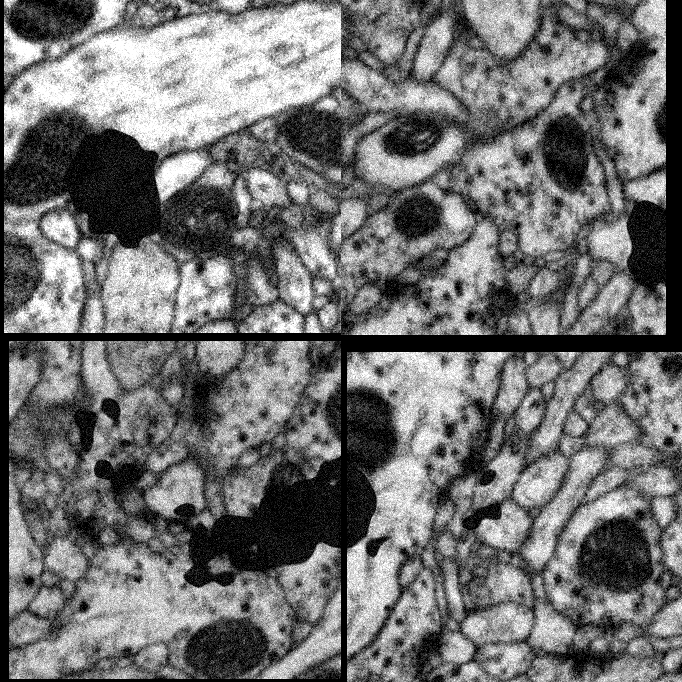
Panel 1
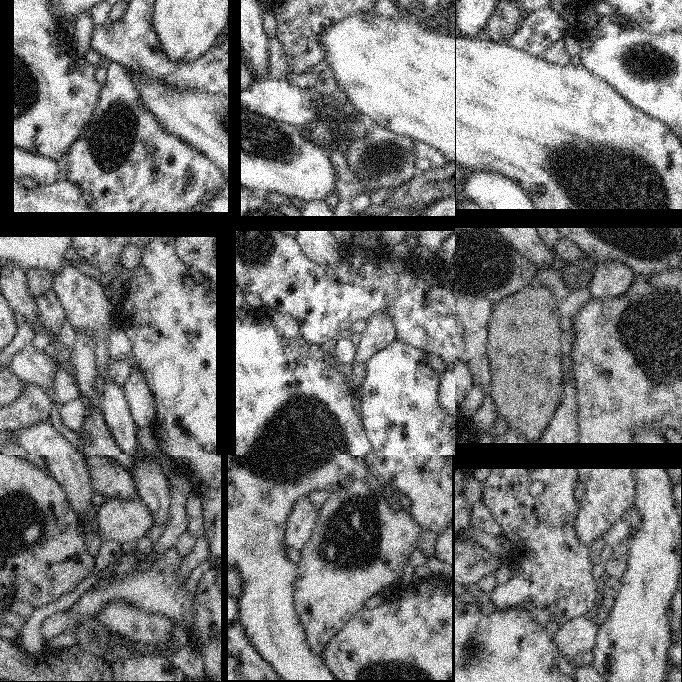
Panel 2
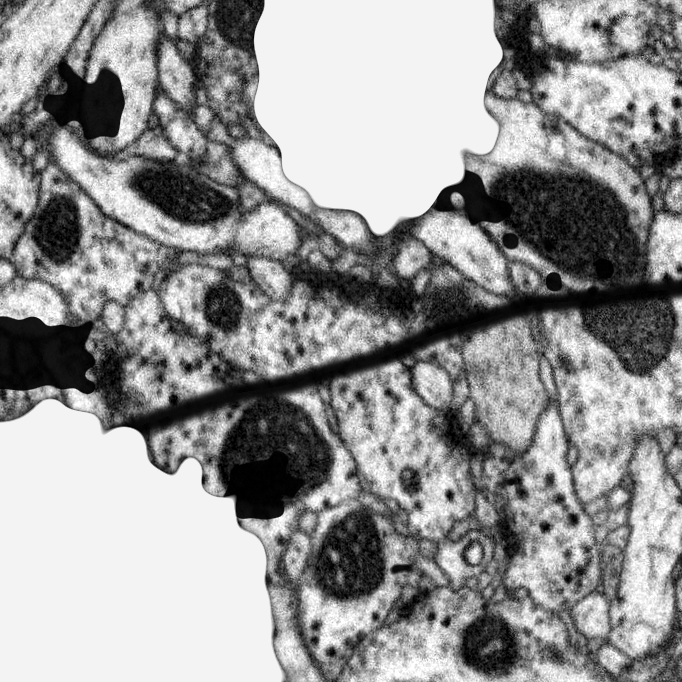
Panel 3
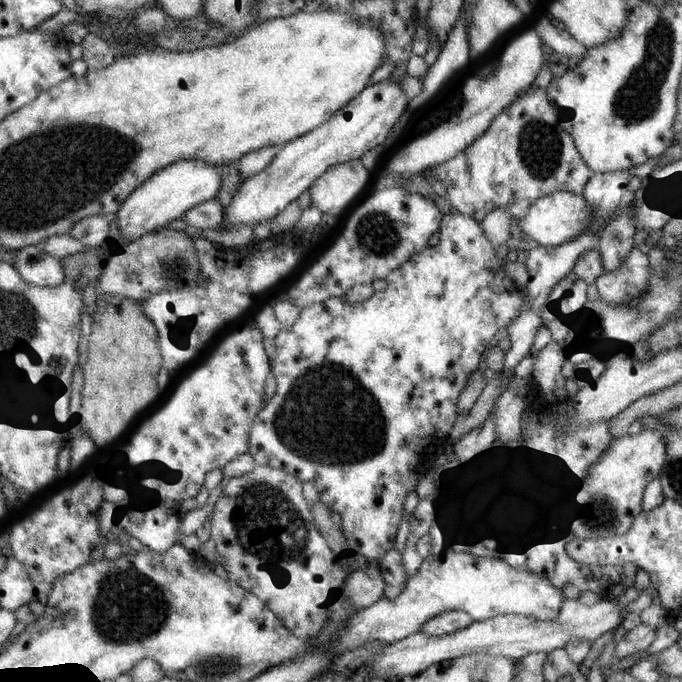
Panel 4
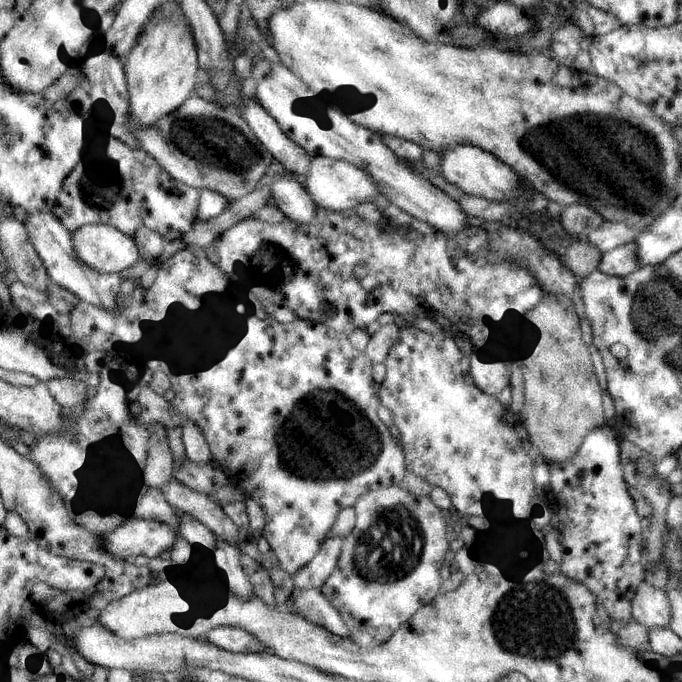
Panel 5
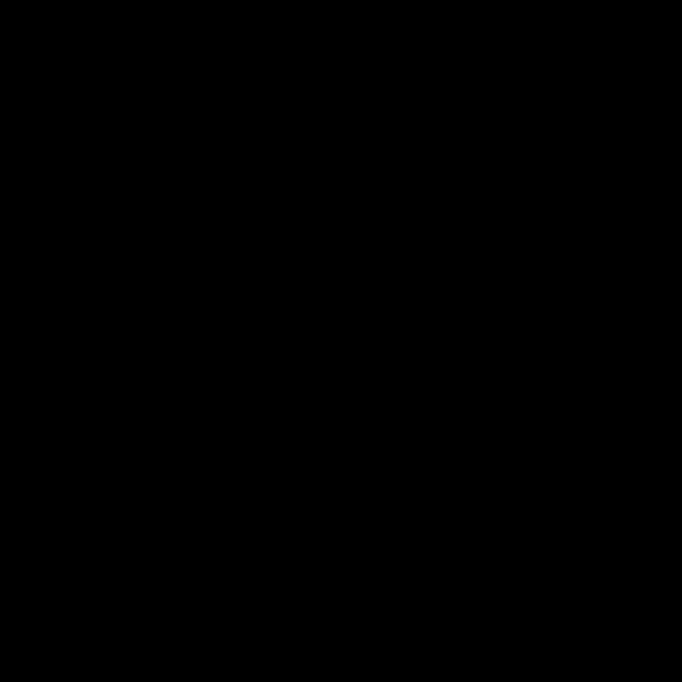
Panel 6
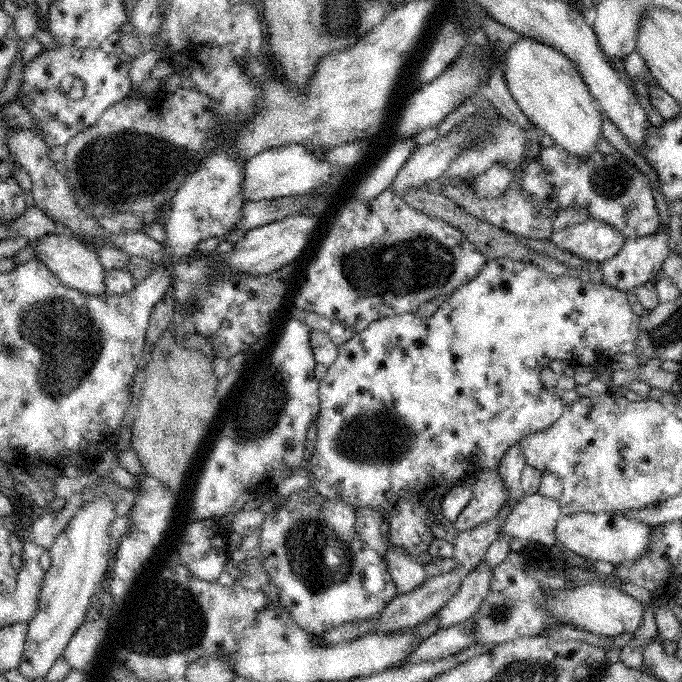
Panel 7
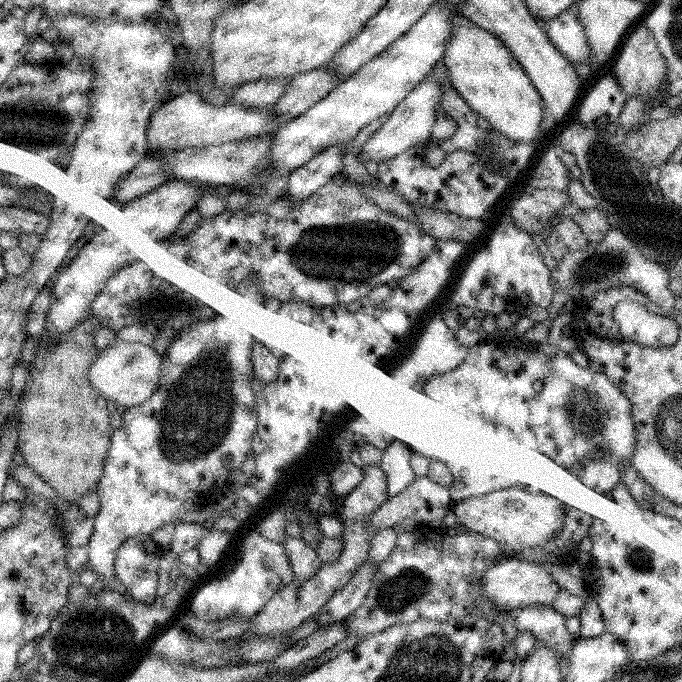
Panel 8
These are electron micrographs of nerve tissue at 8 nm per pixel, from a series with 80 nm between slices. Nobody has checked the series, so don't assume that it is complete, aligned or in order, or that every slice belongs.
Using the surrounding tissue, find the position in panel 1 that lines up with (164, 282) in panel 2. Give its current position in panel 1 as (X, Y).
(478, 260)

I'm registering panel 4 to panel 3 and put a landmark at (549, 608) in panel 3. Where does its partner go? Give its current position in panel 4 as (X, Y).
(66, 573)

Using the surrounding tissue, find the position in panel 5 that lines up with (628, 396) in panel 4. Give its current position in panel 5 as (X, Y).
(31, 425)

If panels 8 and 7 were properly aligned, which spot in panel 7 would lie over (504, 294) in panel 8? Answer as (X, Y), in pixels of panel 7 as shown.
(598, 348)

